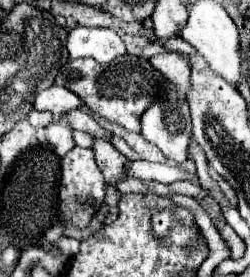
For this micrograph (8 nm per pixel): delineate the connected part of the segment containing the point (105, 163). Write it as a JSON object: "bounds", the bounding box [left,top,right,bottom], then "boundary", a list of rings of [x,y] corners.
{"bounds":[93,137,129,187],"boundary":[[[95,137],[93,153],[95,153],[97,167],[99,167],[99,171],[103,173],[107,185],[113,185],[113,187],[115,187],[115,185],[121,183],[123,179],[127,179],[129,161],[127,161],[127,157],[121,155],[109,141],[103,141],[103,139],[97,139],[97,137]]]}

